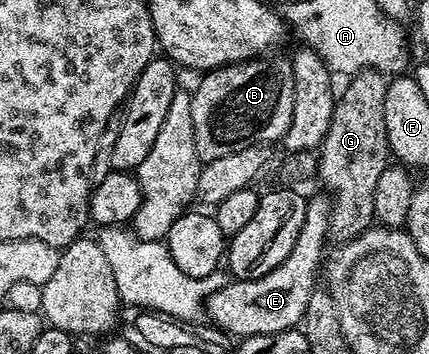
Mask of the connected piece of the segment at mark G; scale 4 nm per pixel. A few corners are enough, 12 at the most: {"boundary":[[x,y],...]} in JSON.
{"boundary":[[388,76],[345,81],[316,156],[330,236],[375,223]]}

